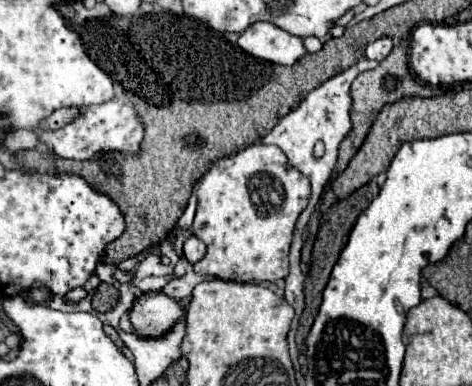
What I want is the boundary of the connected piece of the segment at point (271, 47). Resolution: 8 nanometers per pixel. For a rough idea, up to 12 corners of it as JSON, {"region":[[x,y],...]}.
{"region":[[271,22],[251,24],[239,46],[259,60],[293,66],[301,38]]}

